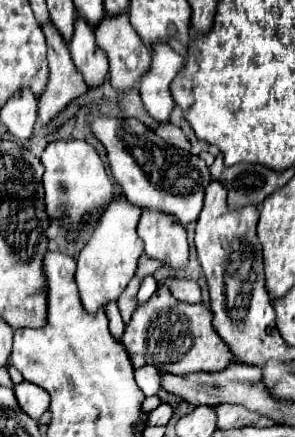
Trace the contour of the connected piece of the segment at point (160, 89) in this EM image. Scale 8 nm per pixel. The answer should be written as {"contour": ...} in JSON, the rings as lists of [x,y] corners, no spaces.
{"contour":[[[156,43],[152,47],[152,65],[140,79],[140,97],[148,113],[160,123],[168,121],[174,109],[170,83],[178,75],[180,67],[184,67],[182,63],[182,55],[168,43]]]}

